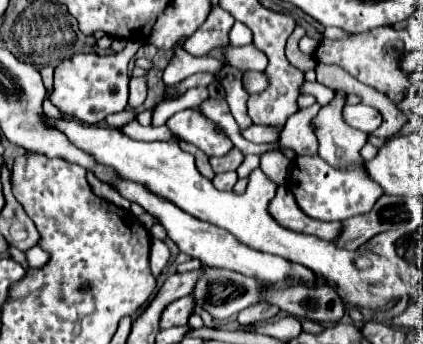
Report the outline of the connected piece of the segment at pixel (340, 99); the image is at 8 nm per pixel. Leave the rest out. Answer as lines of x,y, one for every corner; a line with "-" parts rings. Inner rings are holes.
335,91
335,99
313,117
313,129
319,141
319,157
331,165
349,165
351,161
363,165
359,149
367,143
367,133
353,129
343,119
347,95

